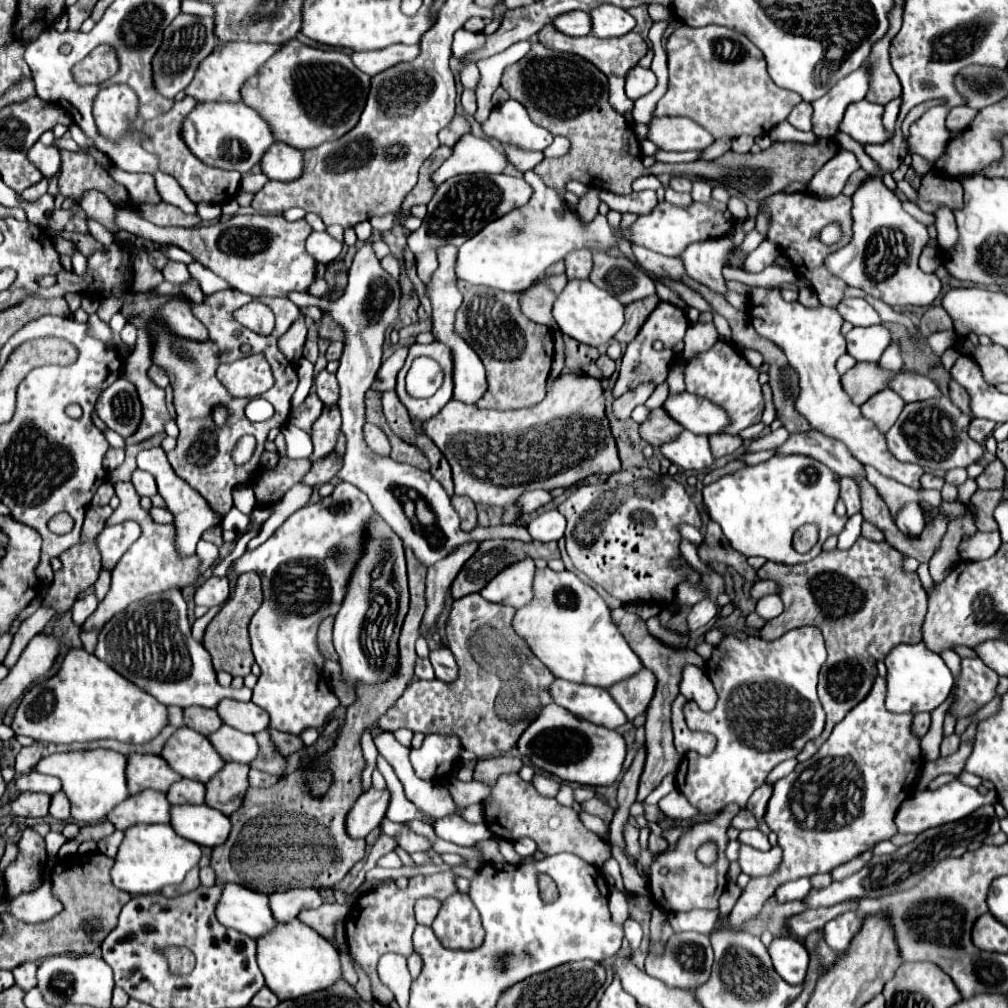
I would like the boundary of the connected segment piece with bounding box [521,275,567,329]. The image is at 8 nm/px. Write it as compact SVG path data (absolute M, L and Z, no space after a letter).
M553 275L553 277L543 277L537 285L529 287L521 295L521 309L523 313L541 325L547 325L549 329L557 329L557 323L551 315L551 307L559 293L565 289L567 277L565 275Z

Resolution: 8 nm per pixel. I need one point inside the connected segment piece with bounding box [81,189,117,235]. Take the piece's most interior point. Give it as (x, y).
(94, 203)

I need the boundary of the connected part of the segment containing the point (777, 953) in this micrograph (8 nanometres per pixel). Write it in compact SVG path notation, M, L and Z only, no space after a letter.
M777 937L769 945L769 955L775 971L789 985L799 985L805 981L809 953L801 941L797 941L795 937Z

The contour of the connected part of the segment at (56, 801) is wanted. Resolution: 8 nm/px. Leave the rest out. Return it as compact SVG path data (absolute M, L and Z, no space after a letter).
M59 791L59 793L53 795L49 815L55 817L55 819L61 819L61 821L69 821L71 819L71 805L69 805L69 799L65 797L63 791Z

